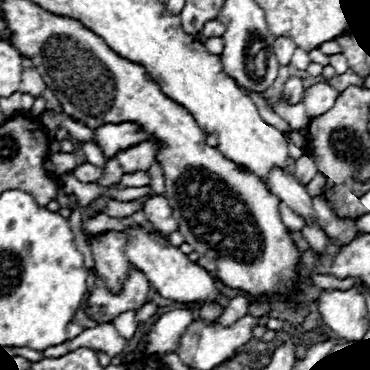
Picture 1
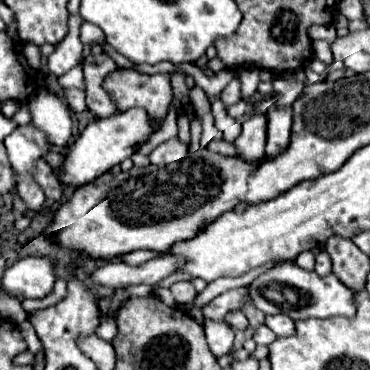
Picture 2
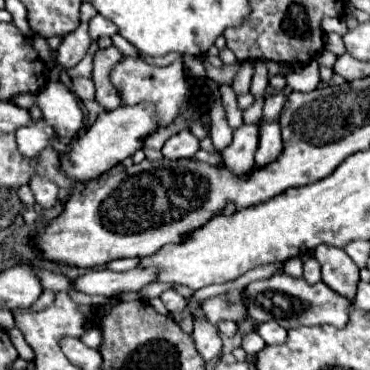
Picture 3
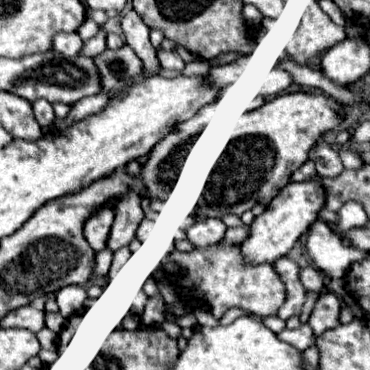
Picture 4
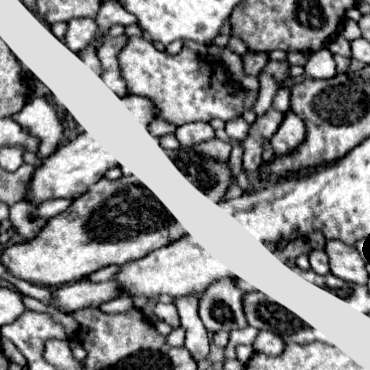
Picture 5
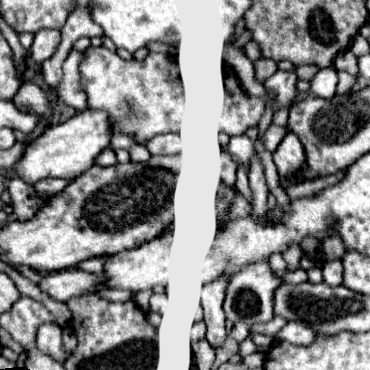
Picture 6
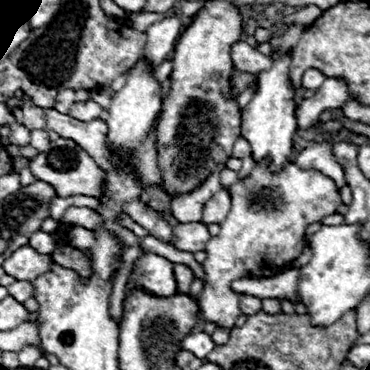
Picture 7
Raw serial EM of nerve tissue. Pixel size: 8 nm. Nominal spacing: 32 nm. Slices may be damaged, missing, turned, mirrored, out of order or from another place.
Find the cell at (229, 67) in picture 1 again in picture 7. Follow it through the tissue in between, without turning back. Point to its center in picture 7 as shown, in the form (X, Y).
(9, 226)

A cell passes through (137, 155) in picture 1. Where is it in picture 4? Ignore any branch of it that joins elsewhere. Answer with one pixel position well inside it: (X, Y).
(128, 214)

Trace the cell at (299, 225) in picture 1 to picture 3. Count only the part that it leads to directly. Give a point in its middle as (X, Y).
(121, 265)

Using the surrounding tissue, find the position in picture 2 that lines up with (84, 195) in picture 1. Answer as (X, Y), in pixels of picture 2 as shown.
(211, 87)

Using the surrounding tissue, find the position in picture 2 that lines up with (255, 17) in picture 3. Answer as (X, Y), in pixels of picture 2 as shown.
(244, 24)

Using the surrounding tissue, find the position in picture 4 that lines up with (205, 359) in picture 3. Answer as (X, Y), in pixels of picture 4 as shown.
(133, 7)

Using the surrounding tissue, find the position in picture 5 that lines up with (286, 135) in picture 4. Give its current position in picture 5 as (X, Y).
(69, 242)

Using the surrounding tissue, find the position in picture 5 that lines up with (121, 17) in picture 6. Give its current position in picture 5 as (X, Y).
(157, 8)

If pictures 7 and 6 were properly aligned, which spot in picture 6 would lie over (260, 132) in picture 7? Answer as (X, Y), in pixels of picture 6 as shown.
(78, 151)

